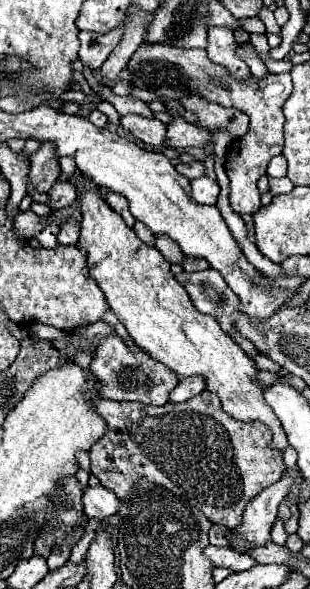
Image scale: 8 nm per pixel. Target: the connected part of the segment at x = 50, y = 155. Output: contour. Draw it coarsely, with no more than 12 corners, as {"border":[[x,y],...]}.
{"border":[[41,144],[29,156],[29,180],[39,192],[49,192],[59,178],[55,146]]}

